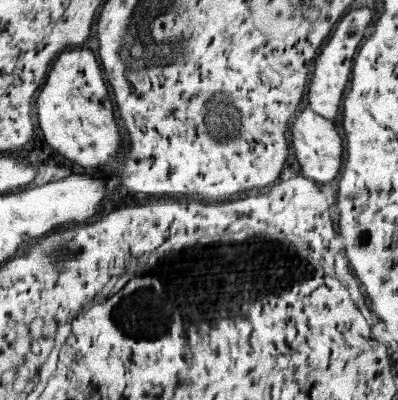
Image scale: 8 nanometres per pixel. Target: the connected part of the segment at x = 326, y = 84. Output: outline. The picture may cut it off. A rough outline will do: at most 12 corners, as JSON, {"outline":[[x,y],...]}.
{"outline":[[350,10],[322,46],[308,106],[333,120],[373,19]]}

